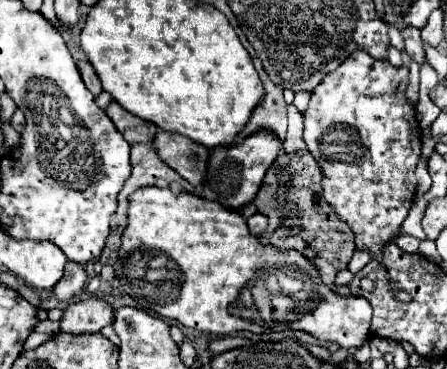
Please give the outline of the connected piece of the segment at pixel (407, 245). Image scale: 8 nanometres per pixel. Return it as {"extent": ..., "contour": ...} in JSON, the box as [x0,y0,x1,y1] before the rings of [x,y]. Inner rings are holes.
{"extent":[395,235,419,253],"contour":[[[399,235],[397,237],[397,241],[395,241],[403,251],[407,251],[407,253],[417,253],[417,249],[419,249],[419,239],[415,239],[413,235]]]}

